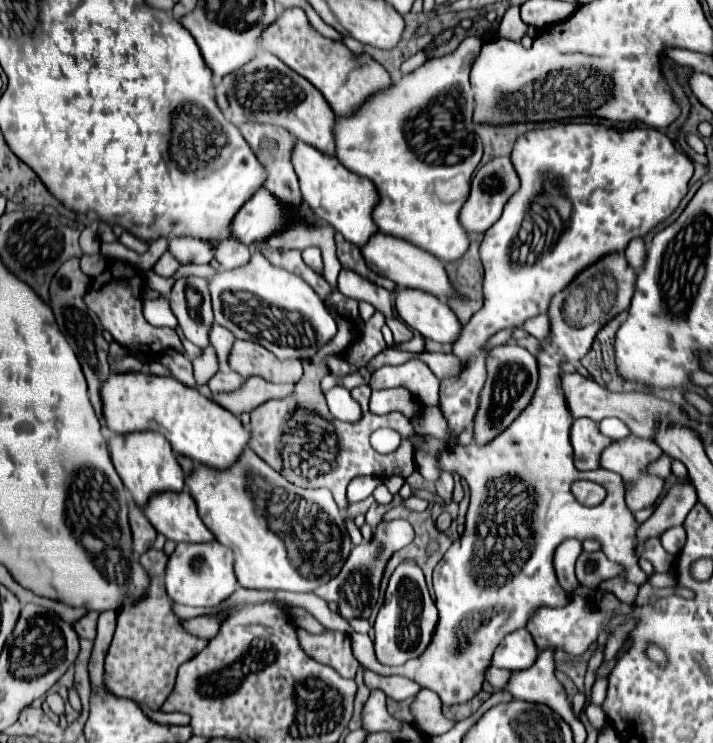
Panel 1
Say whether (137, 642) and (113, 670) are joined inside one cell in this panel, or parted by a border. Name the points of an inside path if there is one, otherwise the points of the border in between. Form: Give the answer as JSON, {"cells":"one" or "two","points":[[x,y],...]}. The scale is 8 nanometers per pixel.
{"cells":"one","points":[[128,657]]}

